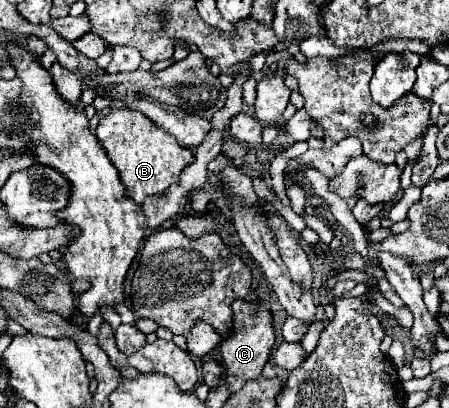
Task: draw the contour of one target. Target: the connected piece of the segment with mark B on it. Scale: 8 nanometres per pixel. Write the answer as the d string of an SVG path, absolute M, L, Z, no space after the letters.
M116 109L104 115L96 129L96 137L112 165L118 169L120 181L126 187L126 197L134 199L138 205L142 205L150 195L164 195L170 185L178 183L184 167L194 159L192 149L182 147L174 135L166 133L144 113L134 109Z

